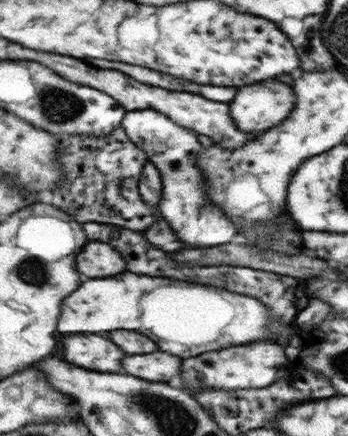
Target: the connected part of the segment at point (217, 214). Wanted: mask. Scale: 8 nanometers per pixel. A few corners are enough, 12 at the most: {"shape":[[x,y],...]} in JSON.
{"shape":[[153,109],[122,127],[161,171],[159,209],[190,248],[239,240],[206,186],[197,131]]}

